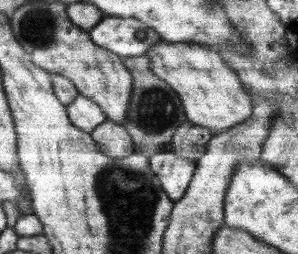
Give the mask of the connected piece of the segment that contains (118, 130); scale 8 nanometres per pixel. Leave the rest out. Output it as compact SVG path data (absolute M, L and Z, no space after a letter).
M106 120L89 133L100 151L112 158L124 158L133 153L132 136L124 125Z

